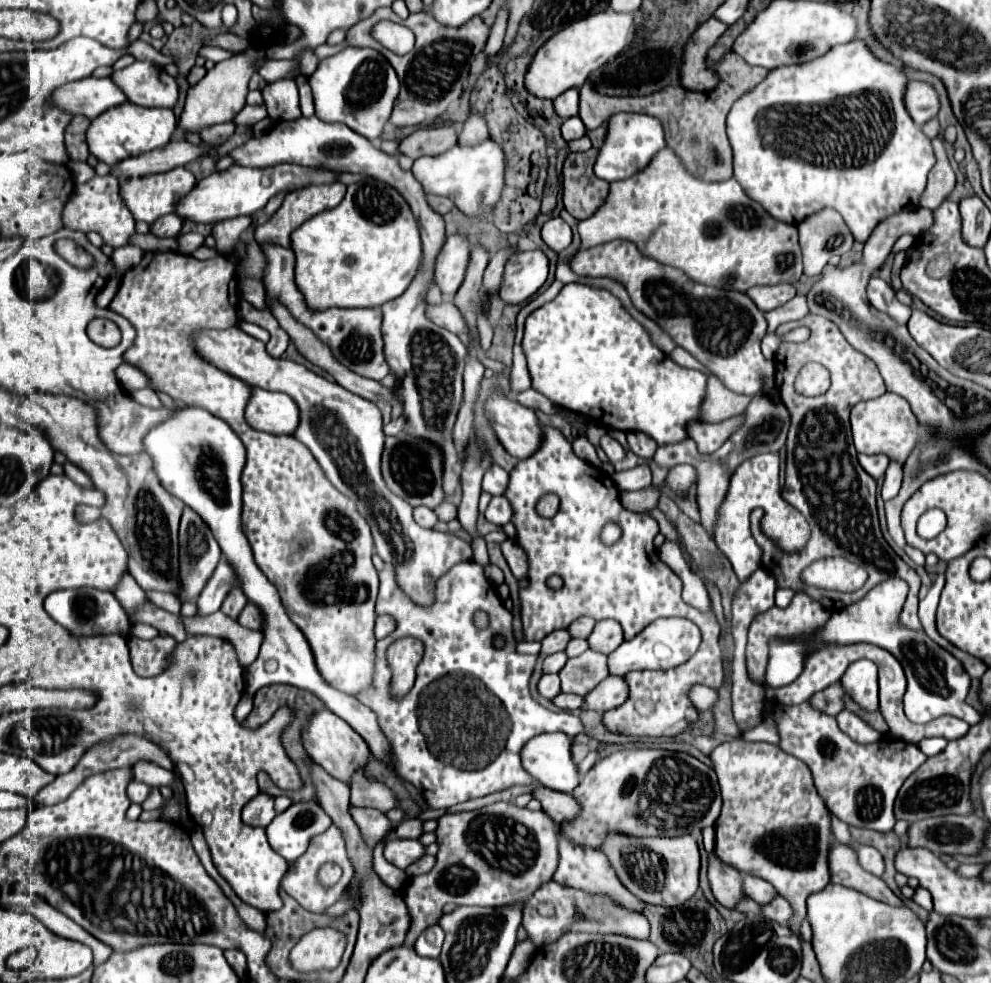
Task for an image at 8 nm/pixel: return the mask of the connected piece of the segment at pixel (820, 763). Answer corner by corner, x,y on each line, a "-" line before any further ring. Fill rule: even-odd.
775,703
773,715
781,735
779,747
801,759
811,769
815,787
831,813
847,825
883,833
893,829
893,801
897,791
903,781
927,759
917,745
893,737
891,741
889,737
883,737
877,743
859,745
837,727
835,717
815,711
809,703
795,707

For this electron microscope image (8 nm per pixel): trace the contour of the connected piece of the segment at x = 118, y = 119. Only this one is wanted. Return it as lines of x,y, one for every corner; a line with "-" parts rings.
125,101
123,105
111,107
91,121
87,129
87,145
89,145
89,151
99,161
107,163
109,167
115,167
117,161
167,145
171,141
175,125
177,125
177,119
171,109
149,109
149,107
131,105

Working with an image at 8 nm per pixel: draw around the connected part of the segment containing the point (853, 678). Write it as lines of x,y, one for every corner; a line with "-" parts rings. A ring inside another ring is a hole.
861,659
853,661
847,671
841,677
841,685
845,693
865,711
877,711
879,709
879,697
877,697
877,667
873,661

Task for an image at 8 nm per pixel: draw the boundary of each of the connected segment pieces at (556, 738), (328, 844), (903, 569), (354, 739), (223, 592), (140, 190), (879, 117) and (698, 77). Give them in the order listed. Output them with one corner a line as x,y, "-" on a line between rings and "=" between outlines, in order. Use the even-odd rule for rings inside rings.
541,733
521,749
523,769
541,785
571,793
579,785
579,773
571,759
571,741
565,733
=
331,825
325,833
321,833
321,835
317,835
317,837
311,839
309,849
295,861
295,867
283,877
283,881
281,881
283,889
285,889
303,909
307,909
307,911
311,911
311,913
323,913
323,909
329,909
331,905
335,905
335,901
339,901
339,895
343,893
343,883
349,883
351,877
353,877
353,867
351,867
351,861
347,859
347,853
345,853
345,851
347,851
347,849
345,849
345,841
343,841
341,831
339,831
335,825
-
325,863
337,863
337,865
341,865
341,869
343,869
341,879
339,879
335,885
331,885
331,887
321,885
319,879
317,879
317,873
319,873
319,869
321,869
=
809,313
807,317
799,321
781,325
777,329
777,335
785,335
797,327
807,327
811,331
809,339
803,343
783,341
775,353
773,363
775,363
775,385
779,389
781,401
785,403
791,415
789,437
785,443
787,465
785,465
783,499
789,501
807,517
811,525
811,539
803,551
783,553
781,549
775,547
773,541
763,537
761,533
763,509
753,509
751,533
763,551
761,567
773,573
777,587
789,587
793,591
799,591
803,589
803,583
799,579
801,571
817,559
841,555
861,565
869,573
869,579
861,589
853,593
837,593
837,591
825,591
825,589
813,589
813,587
807,589
807,593
813,599
821,601
821,605
827,611
845,609
847,605
859,601
869,589
873,589
879,581
885,581
887,577
901,577
909,583
909,595
901,613
901,623
907,625
909,629
919,631
921,623
917,617
917,593
921,587
921,579
883,539
881,529
879,529
879,519
877,519
877,507
875,507
875,479
871,479
859,465
857,451
851,439
849,413
853,405
857,405
859,401
867,401
871,397
873,399
881,397
887,391
885,383
879,375
877,365
869,357
863,357
863,353
855,351
845,341
845,337
841,335
839,327
833,321
821,315
-
811,361
821,363
823,367
829,369
831,387
823,395
803,397
793,389
793,381
799,369
=
323,709
315,717
311,717
309,725
303,729
303,747
317,765
321,765
331,777
343,783
349,783
353,773
365,769
371,759
371,751
363,737
359,737
359,733
351,729
351,725
347,725
341,717
335,717
335,713
331,713
329,709
=
221,561
217,565
215,573
211,575
211,579
207,581
205,589
201,591
201,595
197,599
197,607
196,605
188,605
188,602
184,602
180,614
182,616
194,616
197,614
203,617
203,613
215,613
215,611
219,611
223,599
227,597
227,593
235,585
237,585
235,571
231,569
231,565
227,561
=
175,167
167,173
155,173
151,177
139,177
139,179
131,177
131,181
119,181
119,189
121,189
119,195
123,197
123,203
127,205
127,209
133,213
137,221
153,223
157,217
173,213
181,195
187,195
193,187
195,187
193,173
185,167
=
851,41
847,45
837,45
831,51
827,51
823,57
817,57
815,61
807,61
803,65
785,65
785,67
779,67
779,69
771,69
767,73
767,77
755,89
749,89
743,97
739,97
739,101
735,101
735,107
731,107
731,111
727,115
727,137
731,141
733,155
735,155
733,177
739,181
743,191
753,201
763,205
767,209
767,213
771,213
771,217
775,217
777,221
799,225
805,217
809,217
817,209
833,207
843,215
845,223
849,225
849,229
851,229
851,233
855,237
855,241
865,243
867,237
871,235
871,231
877,227
877,223
891,217
893,213
915,211
919,207
919,197
921,197
921,193
925,189
927,175
929,175
931,167
935,165
931,139
919,129
919,125
913,123
913,119
909,117
909,113
907,113
907,109
903,105
905,85
907,85
907,77
903,75
903,71
893,67
893,65
883,63
881,59
877,59
865,47
865,43
861,43
861,41
=
707,19
695,33
691,35
691,41
687,41
683,51
683,65
679,73
679,83
685,89
691,91
711,91
717,83
717,77
713,71
707,69
707,51
713,47
713,43
721,37
721,33
727,29
725,23
717,19

